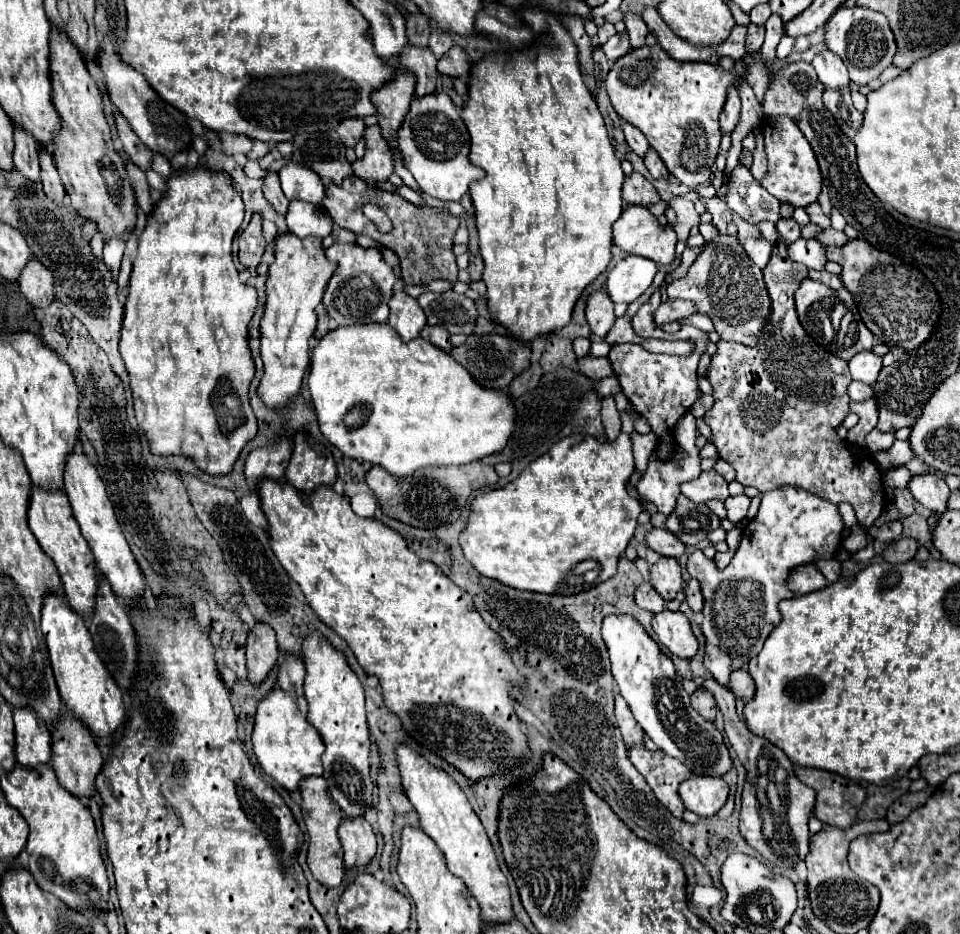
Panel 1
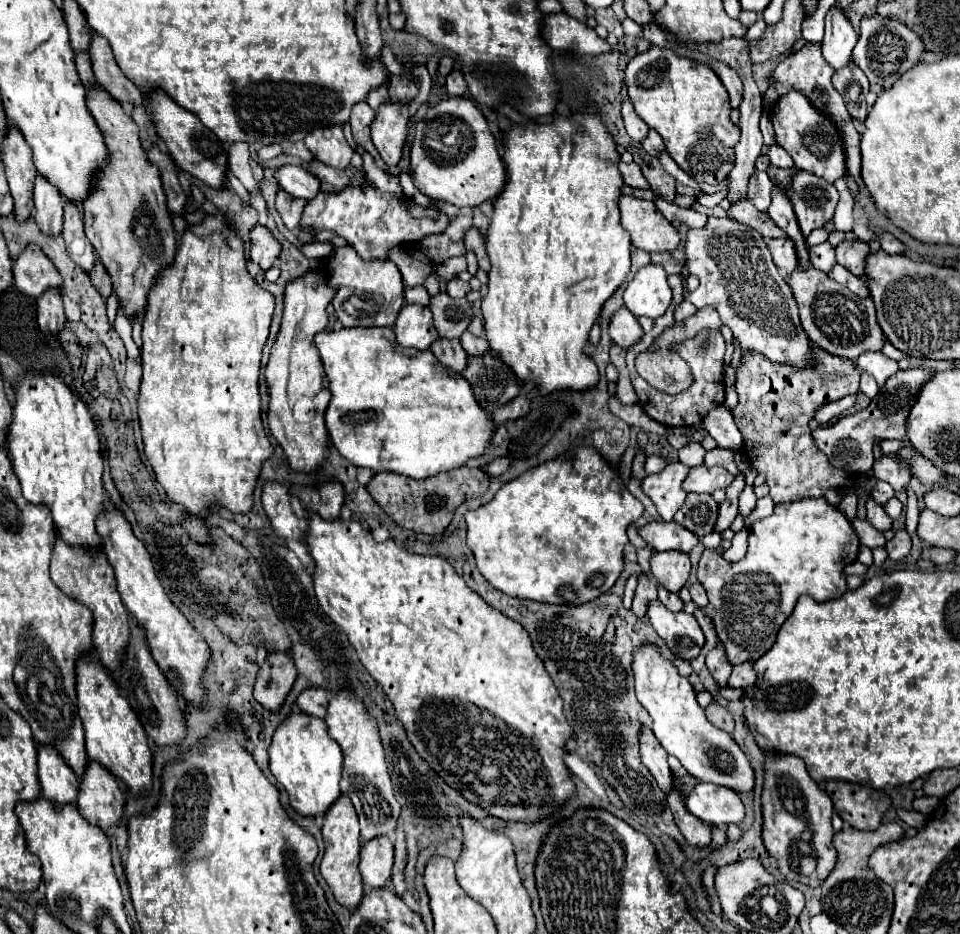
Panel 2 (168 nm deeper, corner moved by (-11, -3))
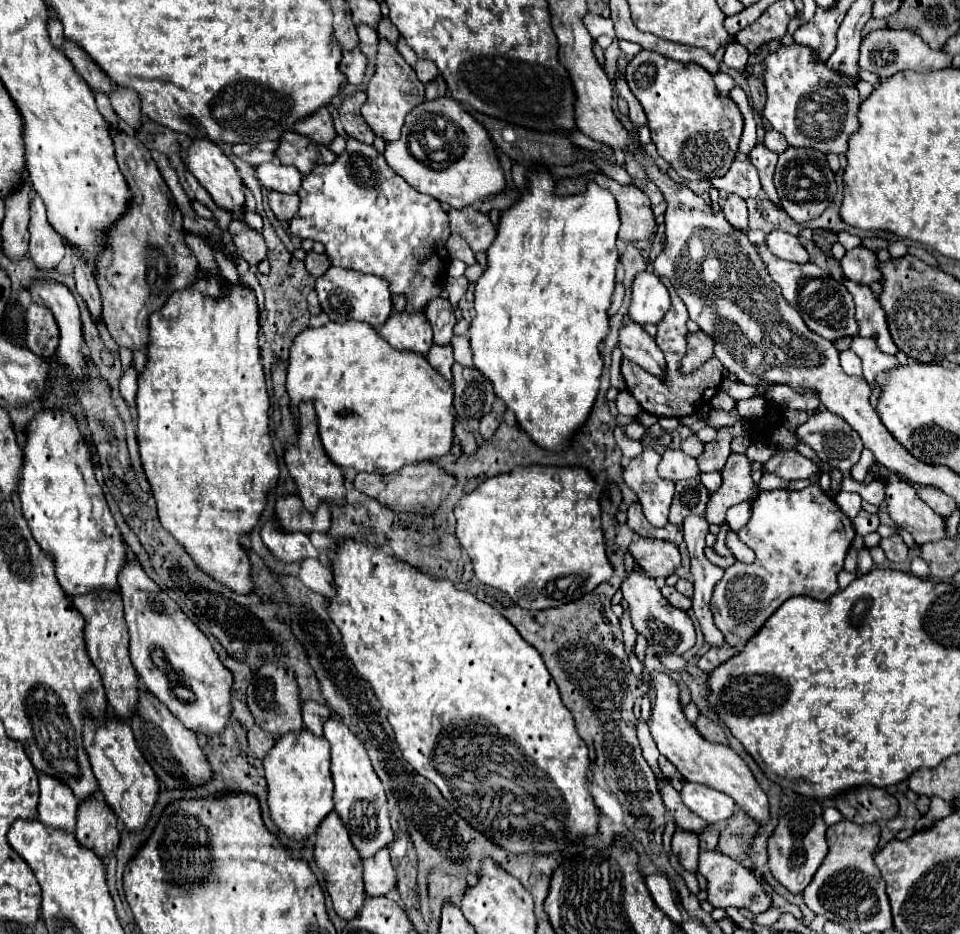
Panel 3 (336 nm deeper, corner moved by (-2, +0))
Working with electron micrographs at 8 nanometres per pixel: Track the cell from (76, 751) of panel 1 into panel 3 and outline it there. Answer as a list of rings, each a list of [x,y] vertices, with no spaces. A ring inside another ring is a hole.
[[[100,795],[80,803],[78,807],[78,825],[76,825],[76,841],[94,851],[100,859],[110,855],[120,841],[118,819],[112,809],[100,799]]]

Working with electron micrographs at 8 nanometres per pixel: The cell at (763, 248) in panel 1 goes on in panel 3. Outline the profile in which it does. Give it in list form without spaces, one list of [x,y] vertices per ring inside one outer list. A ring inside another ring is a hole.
[[[772,231],[766,239],[768,249],[786,261],[794,261],[794,263],[808,263],[810,255],[804,249],[804,245],[800,243],[800,239],[796,235],[790,235],[786,231]]]

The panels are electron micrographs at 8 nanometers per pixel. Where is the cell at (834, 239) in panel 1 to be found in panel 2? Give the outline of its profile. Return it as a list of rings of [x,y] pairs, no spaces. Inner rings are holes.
[[[845,240],[837,248],[837,262],[845,266],[851,274],[863,276],[865,268],[865,258],[869,254],[869,244],[863,240]],[[861,262],[861,266],[857,266]]]

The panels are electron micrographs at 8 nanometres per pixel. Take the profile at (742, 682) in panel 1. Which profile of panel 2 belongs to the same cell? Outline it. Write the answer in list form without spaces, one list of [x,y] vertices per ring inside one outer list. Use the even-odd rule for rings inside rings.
[[[749,662],[735,666],[731,672],[731,678],[729,678],[731,688],[751,688],[751,686],[755,686],[755,682],[757,682],[757,674]]]

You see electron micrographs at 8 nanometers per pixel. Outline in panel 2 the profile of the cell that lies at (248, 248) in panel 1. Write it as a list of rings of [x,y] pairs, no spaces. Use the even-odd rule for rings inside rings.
[[[261,224],[251,230],[251,262],[259,264],[263,270],[269,270],[273,262],[279,258],[279,240]]]

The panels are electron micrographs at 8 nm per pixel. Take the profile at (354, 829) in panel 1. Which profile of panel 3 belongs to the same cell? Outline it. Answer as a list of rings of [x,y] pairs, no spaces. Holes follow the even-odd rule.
[[[380,849],[374,857],[362,861],[362,865],[364,865],[364,885],[370,897],[386,895],[390,889],[396,887],[398,879],[390,863],[388,849]]]

